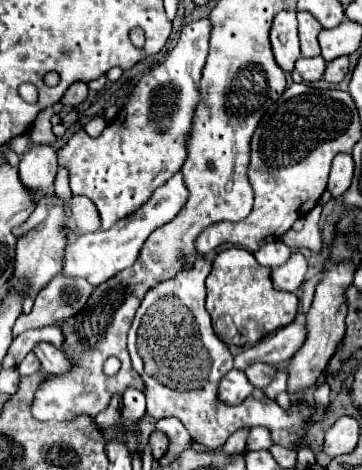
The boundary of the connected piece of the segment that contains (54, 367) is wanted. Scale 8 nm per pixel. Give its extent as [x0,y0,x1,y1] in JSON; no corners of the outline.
[33,342,71,376]

